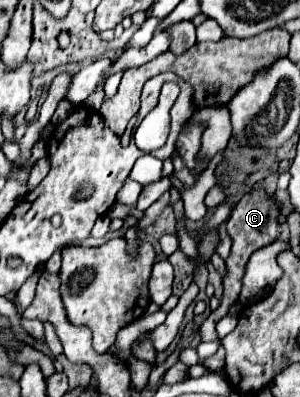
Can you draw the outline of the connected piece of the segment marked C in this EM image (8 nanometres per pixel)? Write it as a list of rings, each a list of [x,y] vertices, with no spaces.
[[[258,188],[250,190],[248,194],[244,194],[244,196],[242,196],[242,200],[234,206],[234,210],[232,210],[232,214],[230,214],[230,218],[228,218],[228,222],[226,222],[228,236],[232,236],[234,244],[232,244],[232,254],[230,254],[230,258],[226,260],[228,274],[226,274],[226,278],[224,278],[224,296],[222,296],[220,306],[218,306],[218,308],[216,308],[208,318],[206,318],[199,329],[202,340],[218,341],[218,351],[214,356],[211,356],[208,360],[202,363],[199,361],[196,348],[187,348],[180,354],[179,358],[179,360],[186,366],[190,367],[194,364],[202,364],[211,370],[217,370],[224,367],[225,349],[221,344],[221,340],[217,336],[215,329],[216,324],[222,316],[226,316],[228,306],[230,306],[234,300],[238,300],[238,294],[240,294],[240,288],[242,288],[240,278],[242,278],[242,274],[244,274],[244,266],[246,266],[246,262],[248,262],[250,254],[252,254],[252,252],[256,252],[258,248],[264,248],[264,246],[272,244],[272,242],[276,240],[276,236],[278,236],[278,232],[280,232],[280,228],[278,228],[278,218],[276,218],[276,216],[278,216],[278,204],[276,204],[270,196],[266,196],[266,192],[264,192],[264,190],[258,190]]]

